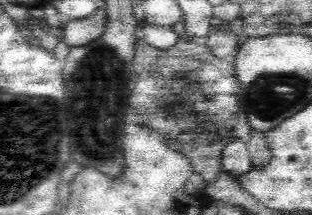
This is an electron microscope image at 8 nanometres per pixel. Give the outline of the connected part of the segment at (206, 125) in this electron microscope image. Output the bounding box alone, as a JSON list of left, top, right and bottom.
[130,36,252,185]

